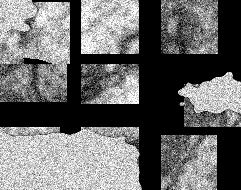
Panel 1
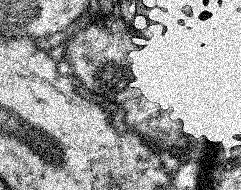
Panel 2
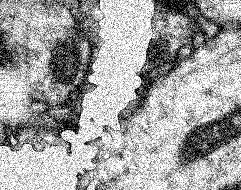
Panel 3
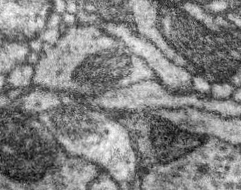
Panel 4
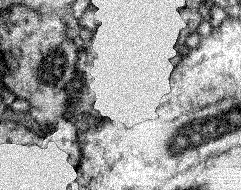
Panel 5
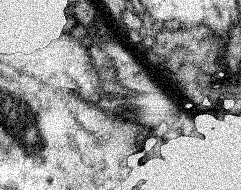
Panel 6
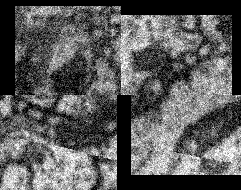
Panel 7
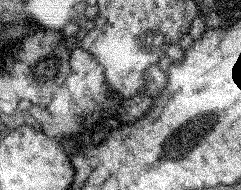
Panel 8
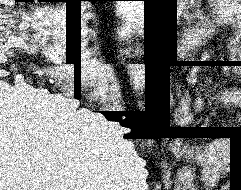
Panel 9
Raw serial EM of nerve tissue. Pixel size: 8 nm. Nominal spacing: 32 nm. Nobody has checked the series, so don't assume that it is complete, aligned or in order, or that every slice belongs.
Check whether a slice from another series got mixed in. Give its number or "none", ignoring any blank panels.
4

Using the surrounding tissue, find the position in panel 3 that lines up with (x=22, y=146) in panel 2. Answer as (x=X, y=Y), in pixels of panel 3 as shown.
(x=232, y=139)

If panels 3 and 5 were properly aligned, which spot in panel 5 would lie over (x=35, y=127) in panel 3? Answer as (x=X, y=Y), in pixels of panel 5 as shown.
(x=14, y=123)

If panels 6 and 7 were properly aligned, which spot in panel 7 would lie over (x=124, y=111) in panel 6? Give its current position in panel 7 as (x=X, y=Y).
(x=92, y=132)

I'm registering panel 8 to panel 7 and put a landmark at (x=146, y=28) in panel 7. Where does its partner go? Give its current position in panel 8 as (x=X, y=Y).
(x=141, y=6)

